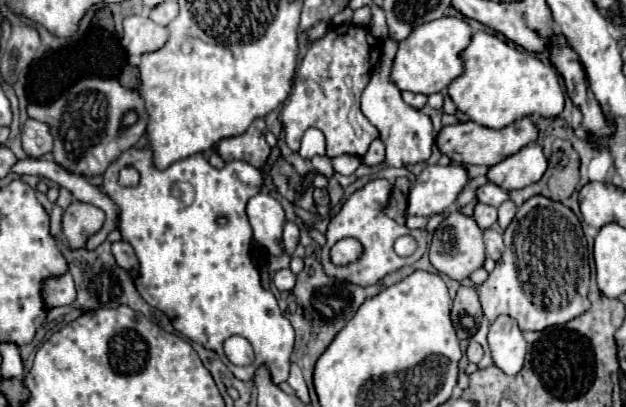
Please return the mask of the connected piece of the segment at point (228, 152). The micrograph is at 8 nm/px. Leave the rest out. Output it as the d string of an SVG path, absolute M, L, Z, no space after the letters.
M256 118L244 134L222 138L216 146L216 152L222 156L224 162L244 160L256 168L262 168L266 158L270 156L270 146L264 140L264 128L264 120Z

